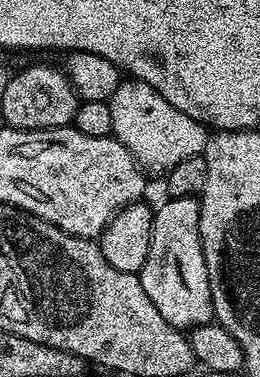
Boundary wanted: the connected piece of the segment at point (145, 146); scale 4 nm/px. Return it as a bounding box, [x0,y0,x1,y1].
[108,77,209,177]

